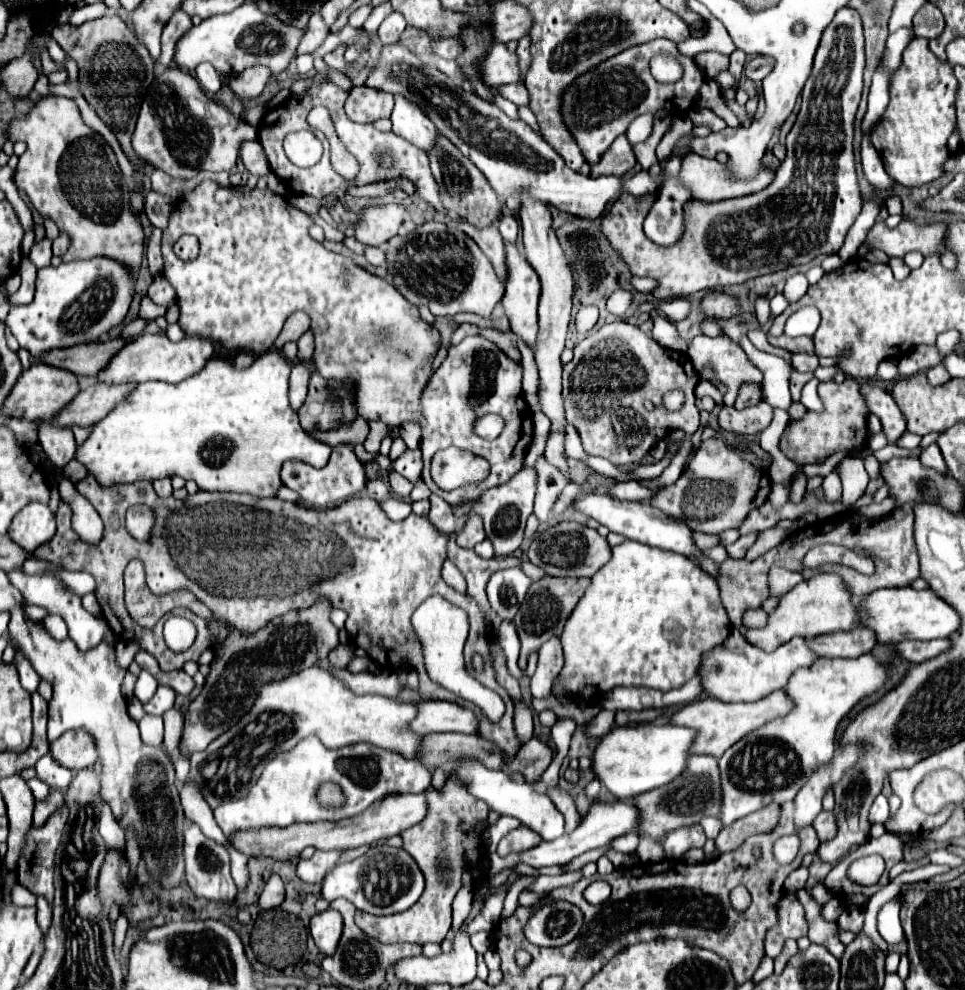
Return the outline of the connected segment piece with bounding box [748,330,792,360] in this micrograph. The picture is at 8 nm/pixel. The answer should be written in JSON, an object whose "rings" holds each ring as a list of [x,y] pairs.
{"rings":[[[754,330],[754,332],[748,332],[750,334],[750,340],[754,342],[754,346],[758,348],[758,350],[764,350],[764,352],[770,352],[770,354],[776,354],[776,356],[784,356],[784,358],[788,358],[790,360],[790,352],[788,350],[780,350],[780,348],[774,348],[774,346],[770,346],[768,342],[766,342],[766,334],[760,334],[758,330]]]}

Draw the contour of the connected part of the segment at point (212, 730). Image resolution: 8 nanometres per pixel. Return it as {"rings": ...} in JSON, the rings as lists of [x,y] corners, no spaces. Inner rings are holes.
{"rings":[[[318,598],[310,608],[298,610],[294,616],[292,612],[276,616],[268,622],[268,626],[244,634],[232,628],[226,620],[216,620],[210,608],[202,602],[194,602],[194,614],[210,622],[210,634],[216,638],[216,644],[212,648],[214,660],[210,664],[206,684],[186,714],[182,730],[182,744],[186,752],[204,750],[214,738],[230,730],[232,724],[238,724],[238,720],[254,706],[264,684],[282,680],[288,674],[298,674],[300,670],[326,660],[328,652],[340,644],[338,628],[330,622],[332,608],[334,606],[328,598]]]}

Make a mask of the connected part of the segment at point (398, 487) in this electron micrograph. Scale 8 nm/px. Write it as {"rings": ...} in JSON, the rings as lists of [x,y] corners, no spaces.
{"rings":[[[390,472],[390,486],[392,486],[394,494],[400,498],[408,498],[412,492],[412,482],[406,480],[404,476],[400,476],[398,472]]]}

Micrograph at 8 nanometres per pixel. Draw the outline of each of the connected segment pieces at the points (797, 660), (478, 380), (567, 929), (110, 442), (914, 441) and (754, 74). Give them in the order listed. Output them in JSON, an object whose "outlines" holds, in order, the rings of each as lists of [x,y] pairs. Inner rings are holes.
{"outlines":[[[[734,628],[732,634],[716,646],[716,650],[708,652],[708,658],[704,658],[704,666],[700,666],[700,670],[712,666],[712,674],[704,680],[704,690],[710,696],[724,702],[754,702],[774,690],[786,688],[790,676],[798,668],[810,668],[816,660],[820,660],[820,656],[806,644],[804,636],[794,636],[792,642],[782,644],[774,652],[764,652],[762,648],[746,642],[746,638]]],[[[466,336],[458,346],[448,348],[446,360],[440,364],[440,368],[422,392],[422,414],[422,480],[434,494],[444,498],[450,506],[456,508],[474,502],[486,490],[508,482],[518,470],[522,470],[524,456],[532,442],[532,410],[522,394],[522,368],[516,366],[494,342],[486,340],[484,336]],[[486,414],[498,414],[506,420],[504,434],[496,442],[480,440],[474,432],[476,418]],[[448,446],[470,450],[472,454],[482,456],[490,462],[490,476],[484,484],[476,486],[476,494],[448,494],[434,484],[430,476],[430,460],[438,450]]],[[[522,890],[520,892],[520,906],[534,908],[536,904],[540,908],[534,908],[532,916],[528,918],[524,926],[524,936],[528,942],[536,946],[564,946],[572,942],[582,924],[584,924],[584,914],[578,906],[564,902],[564,900],[546,900],[548,892],[536,894],[534,890]]],[[[268,350],[256,356],[250,368],[236,368],[228,358],[212,358],[200,374],[178,384],[144,382],[128,396],[124,406],[118,406],[100,420],[90,438],[78,446],[76,458],[88,468],[102,486],[128,484],[136,480],[158,480],[180,476],[194,480],[208,492],[244,492],[260,498],[274,496],[280,488],[280,466],[286,460],[300,460],[322,468],[330,458],[330,446],[312,438],[302,430],[296,410],[288,400],[290,362],[280,350]]],[[[906,432],[906,434],[900,436],[900,440],[896,442],[896,446],[898,446],[898,448],[906,448],[906,450],[914,450],[914,448],[918,448],[920,440],[922,440],[920,436],[916,436],[916,434],[908,434],[908,432]]],[[[756,56],[752,58],[746,66],[744,66],[744,74],[750,80],[762,80],[766,74],[770,74],[770,70],[774,68],[775,61],[768,56]]]]}

